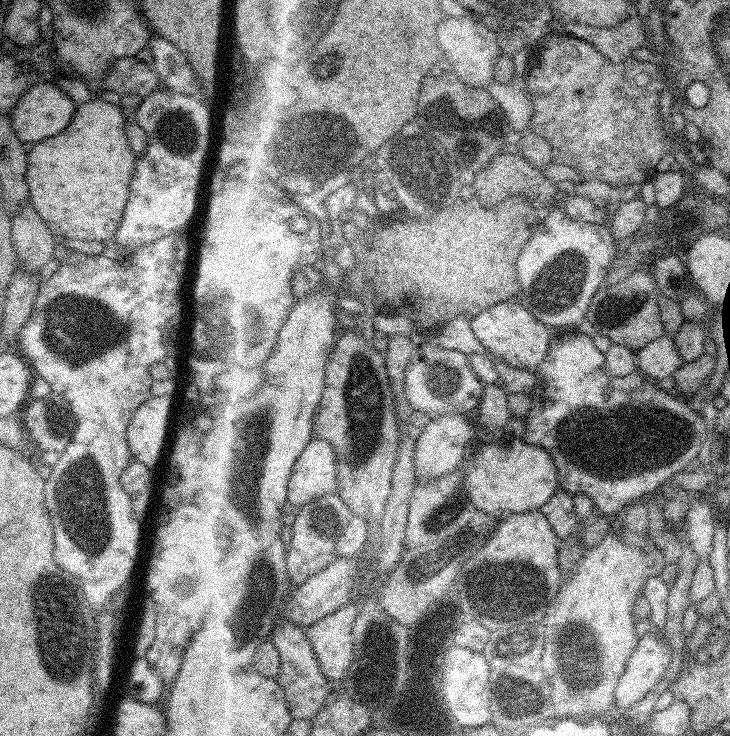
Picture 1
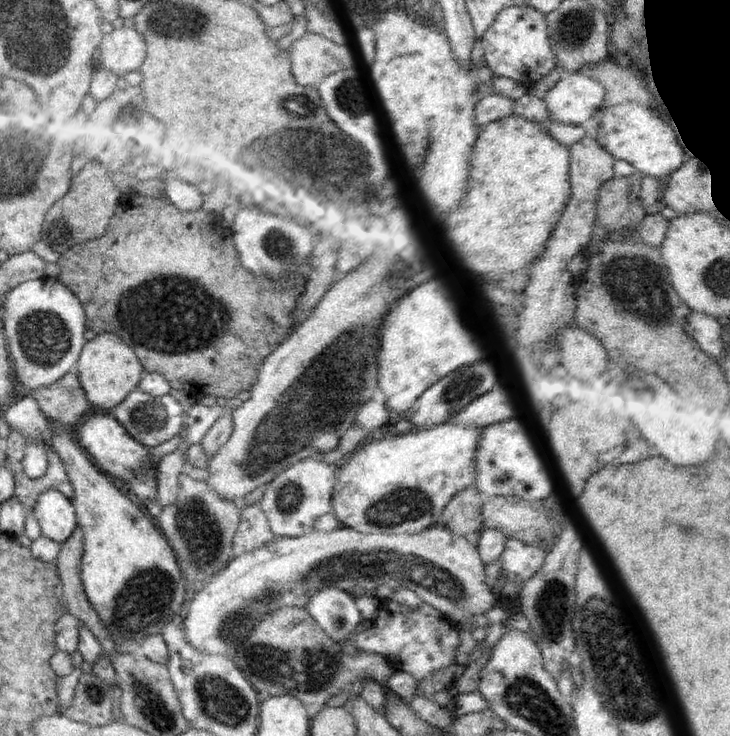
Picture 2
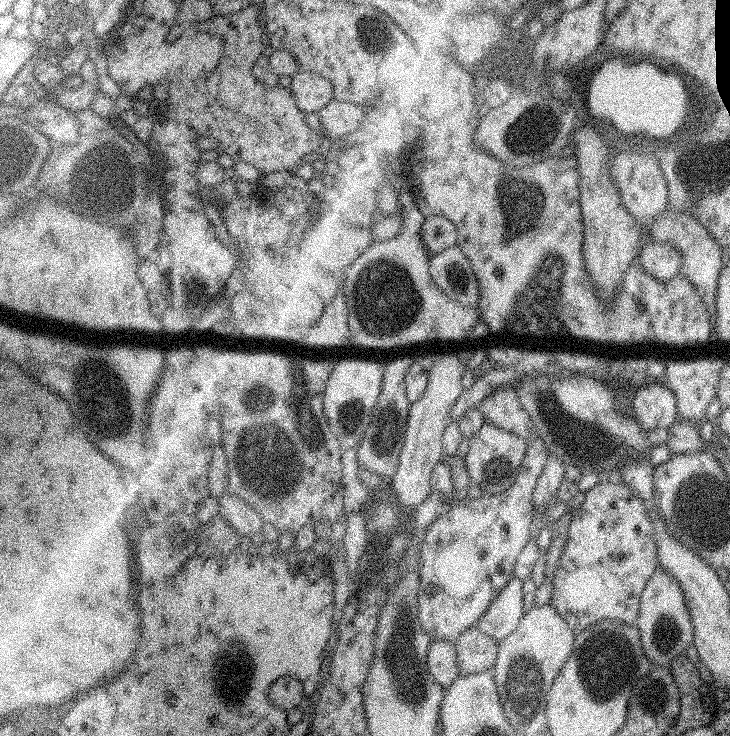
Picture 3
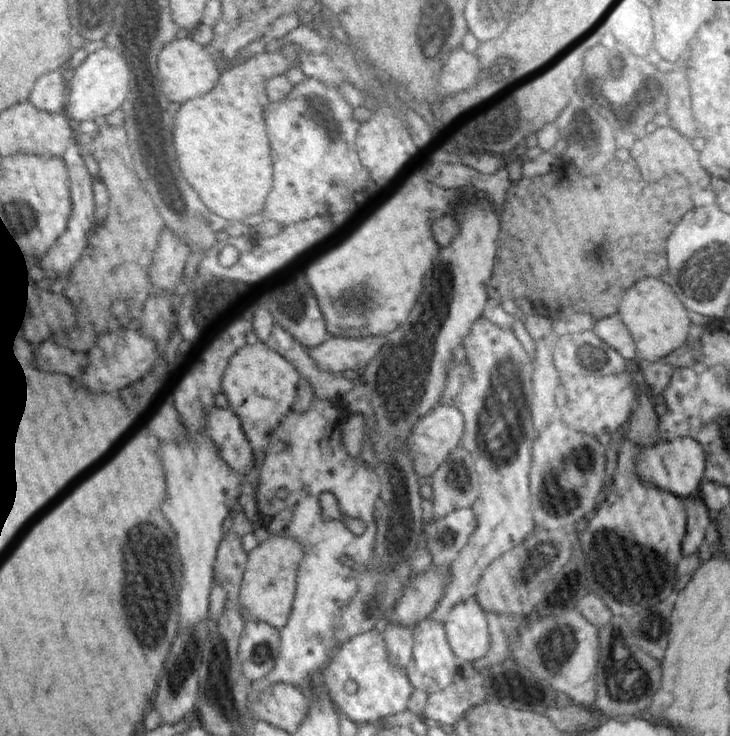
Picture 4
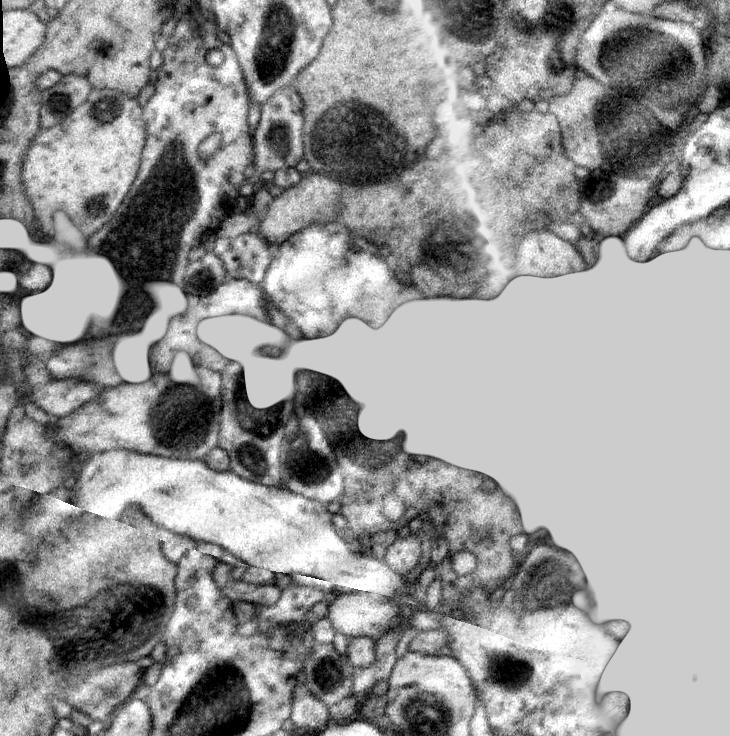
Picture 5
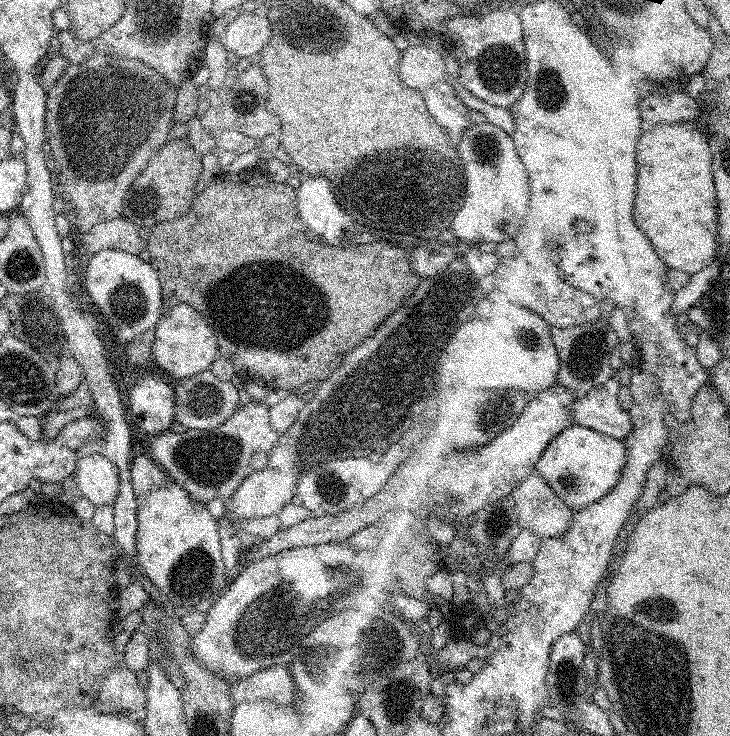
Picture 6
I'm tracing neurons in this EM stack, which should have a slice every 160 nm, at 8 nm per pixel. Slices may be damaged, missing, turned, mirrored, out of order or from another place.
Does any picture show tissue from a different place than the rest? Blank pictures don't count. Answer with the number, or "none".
3

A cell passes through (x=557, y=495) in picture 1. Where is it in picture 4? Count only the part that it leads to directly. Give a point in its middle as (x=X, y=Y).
(x=697, y=522)

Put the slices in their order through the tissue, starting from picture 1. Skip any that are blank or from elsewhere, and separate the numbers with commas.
1, 4, 2, 6, 5

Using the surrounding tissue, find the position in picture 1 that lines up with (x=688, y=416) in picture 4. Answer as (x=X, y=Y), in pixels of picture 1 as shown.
(x=554, y=427)

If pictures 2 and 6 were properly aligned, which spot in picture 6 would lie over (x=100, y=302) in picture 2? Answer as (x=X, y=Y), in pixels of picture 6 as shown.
(x=179, y=286)

